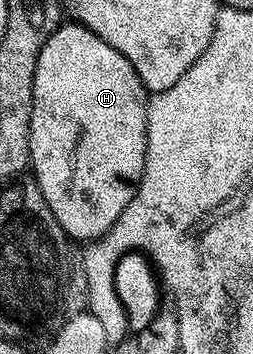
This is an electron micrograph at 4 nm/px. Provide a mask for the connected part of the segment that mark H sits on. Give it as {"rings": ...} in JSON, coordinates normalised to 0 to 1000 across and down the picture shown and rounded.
{"rings":[[[237,71],[233,82],[213,85],[194,102],[178,136],[162,136],[162,158],[146,169],[146,203],[130,215],[130,328],[123,331],[123,381],[115,384],[115,418],[123,421],[115,480],[178,554],[178,576],[194,576],[209,610],[225,610],[249,658],[269,675],[344,672],[340,678],[368,678],[383,672],[462,621],[462,610],[478,610],[478,599],[494,593],[510,565],[526,565],[573,475],[585,285],[589,260],[565,246],[565,229],[542,215],[526,181],[510,181],[510,169],[494,158],[478,158],[478,147],[462,147],[462,136],[431,136],[431,124],[415,124],[415,113],[399,113],[379,96],[332,82],[320,71]]]}

